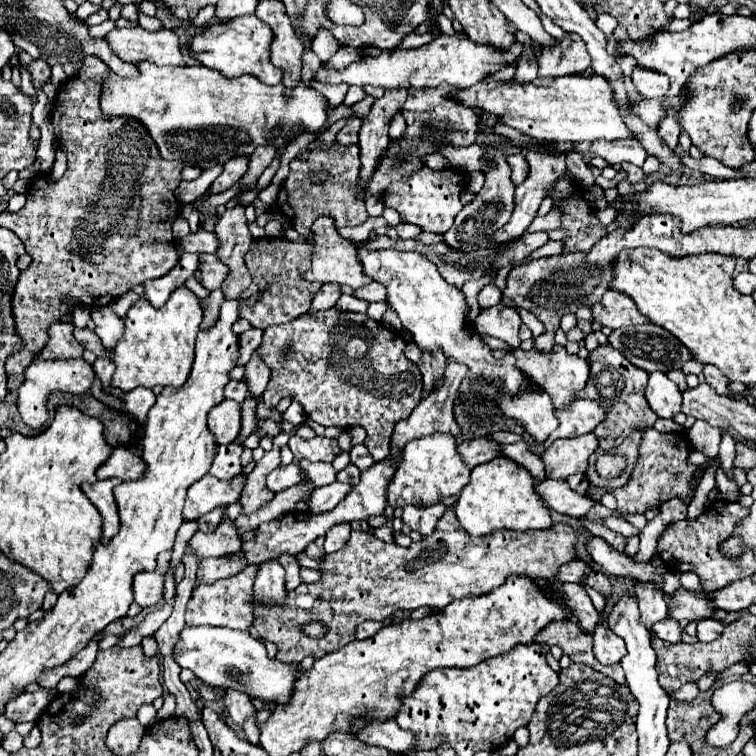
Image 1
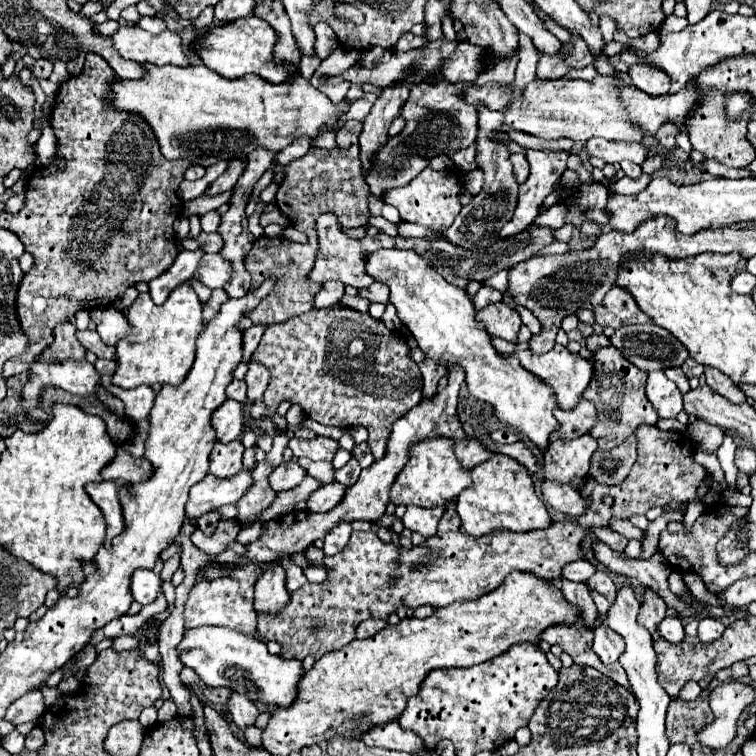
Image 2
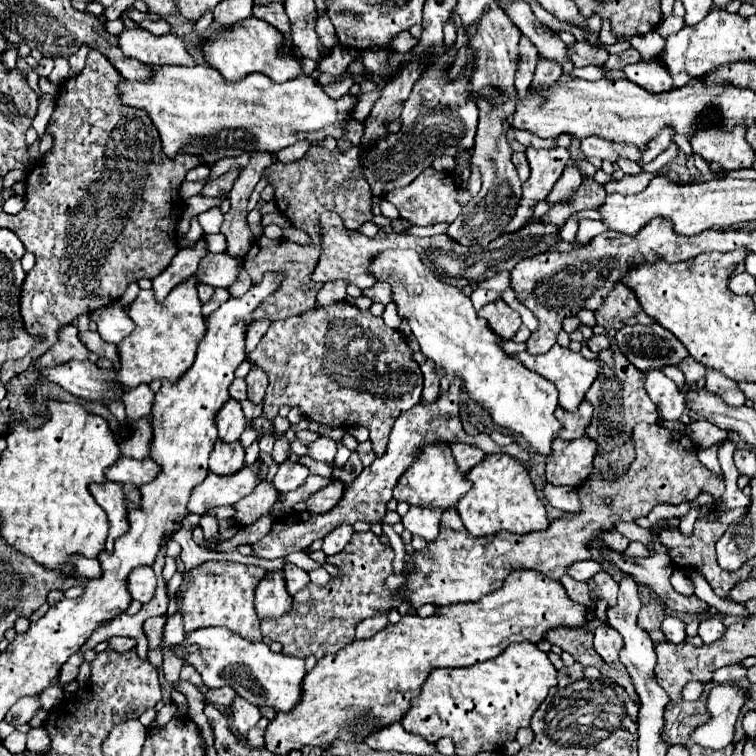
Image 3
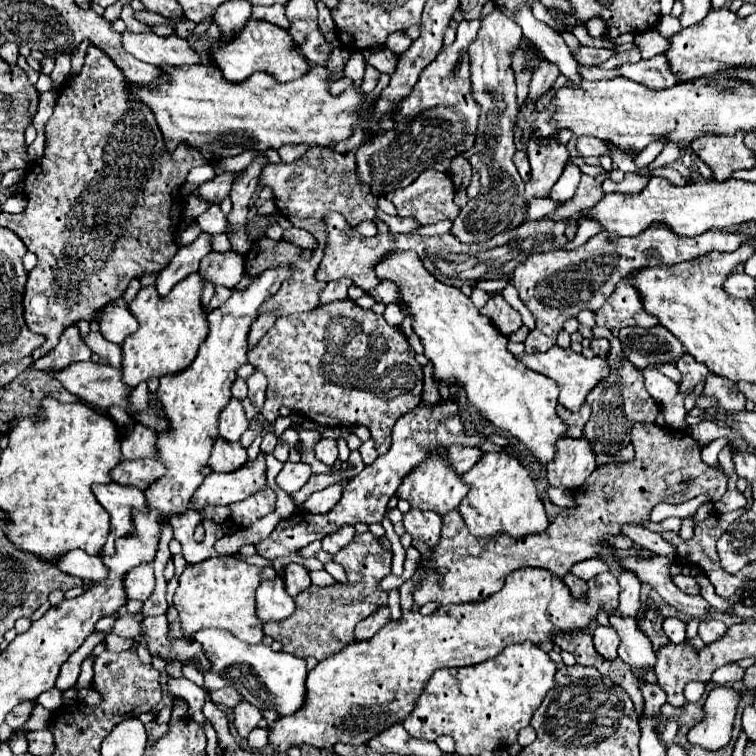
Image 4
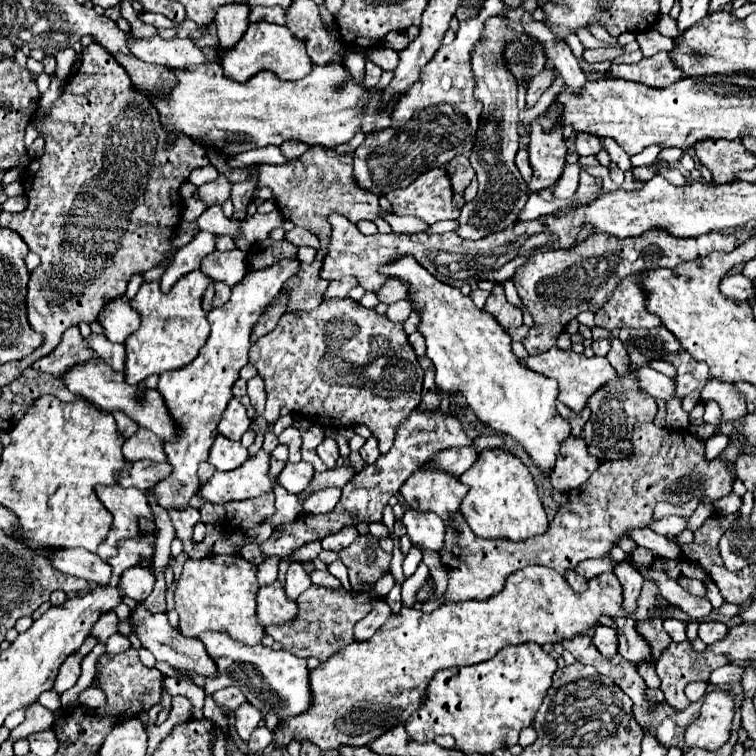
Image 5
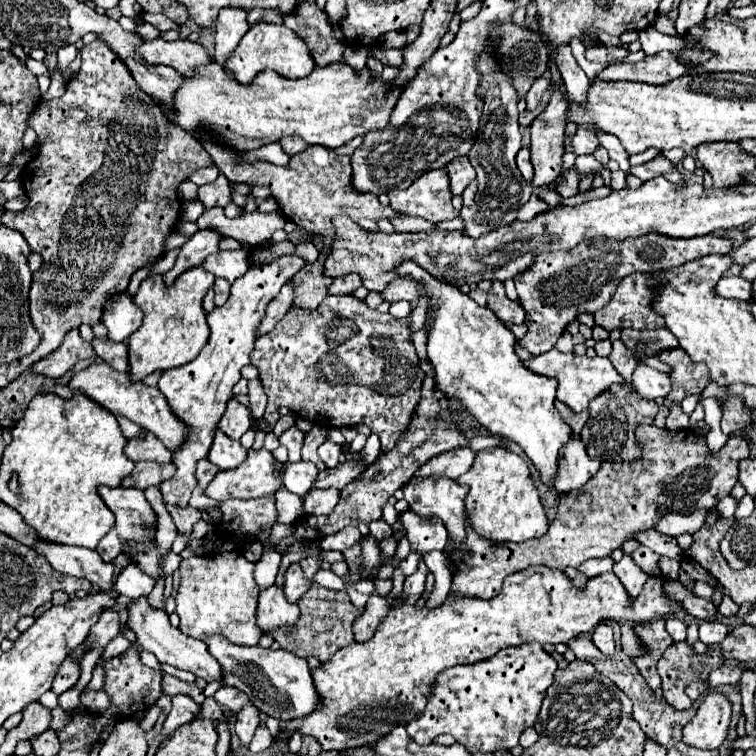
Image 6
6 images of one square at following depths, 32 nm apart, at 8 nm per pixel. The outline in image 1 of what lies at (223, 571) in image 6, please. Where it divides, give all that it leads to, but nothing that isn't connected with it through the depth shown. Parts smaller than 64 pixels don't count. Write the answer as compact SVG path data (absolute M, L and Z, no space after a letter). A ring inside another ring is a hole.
M248 565L238 572L236 576L230 576L226 580L216 580L214 584L198 584L192 590L192 596L186 606L186 626L226 626L226 628L238 628L248 632L254 622L252 612L252 596L254 596L254 576L258 571L258 565Z

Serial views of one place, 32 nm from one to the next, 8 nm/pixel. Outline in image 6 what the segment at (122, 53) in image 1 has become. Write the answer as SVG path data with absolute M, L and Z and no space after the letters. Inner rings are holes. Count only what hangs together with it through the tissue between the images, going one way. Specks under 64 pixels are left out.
M162 38L152 40L152 42L146 40L142 46L138 46L138 52L150 64L172 66L184 76L192 76L196 74L196 68L200 64L212 62L208 50L190 40L176 40L176 42L166 42Z

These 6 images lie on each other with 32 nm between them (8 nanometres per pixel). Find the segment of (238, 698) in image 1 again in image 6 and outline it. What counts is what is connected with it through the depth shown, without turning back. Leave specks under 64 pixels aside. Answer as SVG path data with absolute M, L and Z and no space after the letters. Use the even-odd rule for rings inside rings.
M250 704L250 706L244 706L244 708L238 712L238 716L236 716L236 726L234 726L234 730L236 730L236 734L238 734L238 738L242 740L244 746L250 746L250 742L252 742L254 732L256 732L258 726L260 726L258 708L252 706L252 704Z

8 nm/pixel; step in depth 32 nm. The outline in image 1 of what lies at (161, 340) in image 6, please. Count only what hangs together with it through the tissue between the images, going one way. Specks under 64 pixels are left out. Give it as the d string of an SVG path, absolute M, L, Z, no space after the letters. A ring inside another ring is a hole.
M186 286L176 288L162 308L152 308L144 296L140 296L126 314L126 330L114 348L116 372L112 386L128 392L138 386L182 386L190 374L194 362L194 340L200 332L202 308L198 296Z

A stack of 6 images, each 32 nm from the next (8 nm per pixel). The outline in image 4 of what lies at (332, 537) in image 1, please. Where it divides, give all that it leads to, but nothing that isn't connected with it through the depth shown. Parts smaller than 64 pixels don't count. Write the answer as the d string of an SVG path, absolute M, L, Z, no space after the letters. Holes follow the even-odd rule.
M344 526L344 528L328 534L328 536L322 540L322 550L330 552L330 554L336 554L336 552L342 550L344 546L348 546L354 536L356 536L354 526Z

